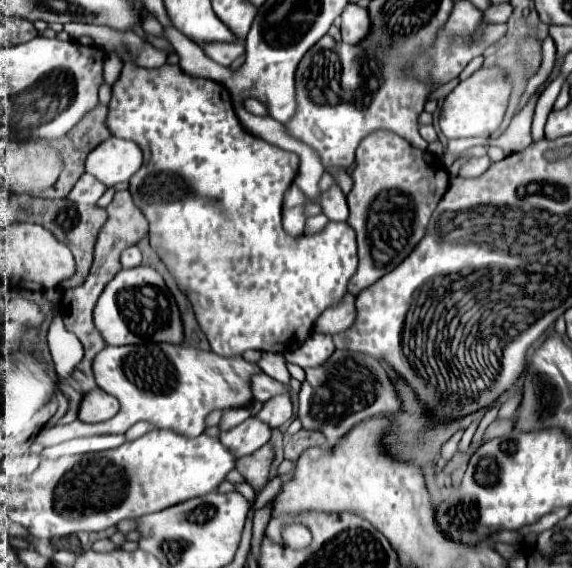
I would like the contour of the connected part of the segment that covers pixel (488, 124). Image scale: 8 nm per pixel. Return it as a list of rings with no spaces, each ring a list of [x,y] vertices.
[[[495,66],[489,68],[479,68],[475,74],[471,74],[467,80],[459,82],[459,86],[455,90],[451,90],[441,106],[439,112],[439,128],[443,132],[445,138],[489,138],[501,124],[507,102],[509,102],[509,94],[511,94],[511,84],[505,80],[503,72]]]

